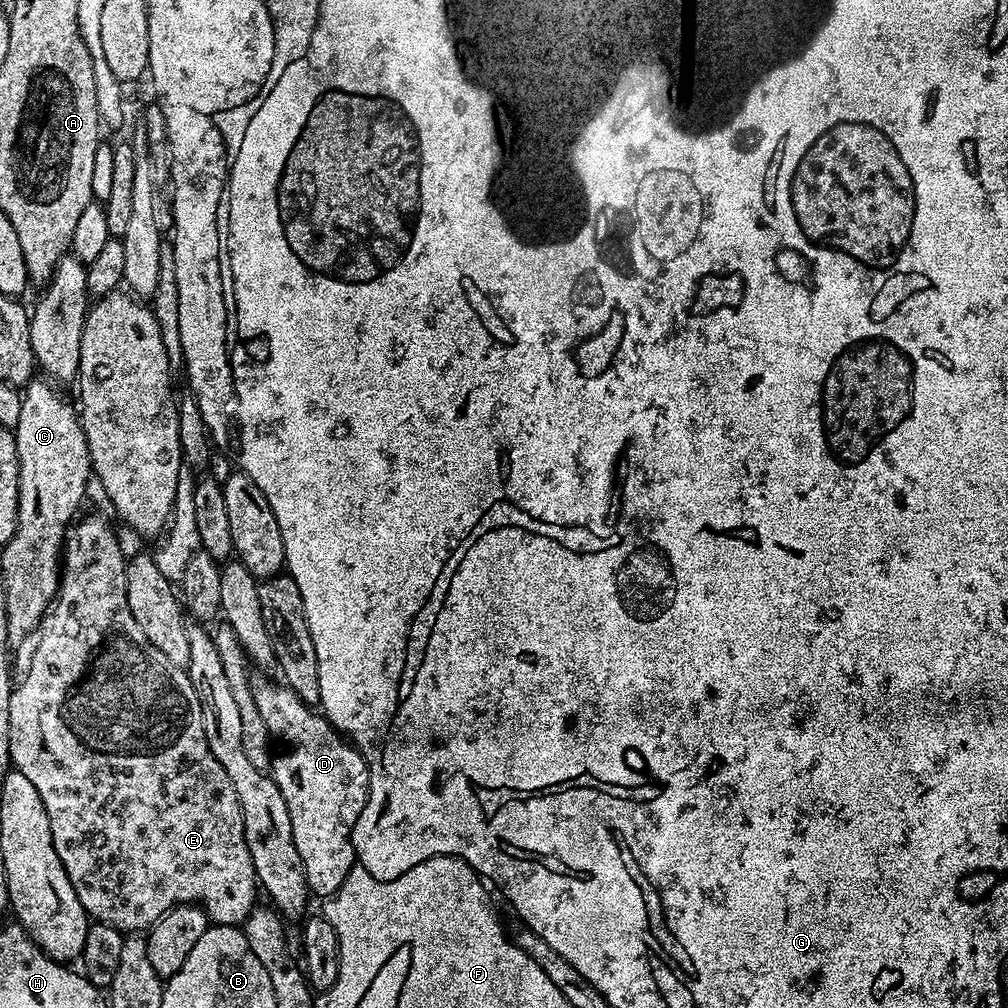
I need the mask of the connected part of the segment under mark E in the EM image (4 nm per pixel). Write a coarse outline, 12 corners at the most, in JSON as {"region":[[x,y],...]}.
{"region":[[102,517],[10,698],[95,923],[258,904],[187,671]]}

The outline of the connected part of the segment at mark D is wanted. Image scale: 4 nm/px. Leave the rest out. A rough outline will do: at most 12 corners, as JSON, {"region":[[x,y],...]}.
{"region":[[256,674],[308,891],[356,863],[368,764],[287,684]]}

